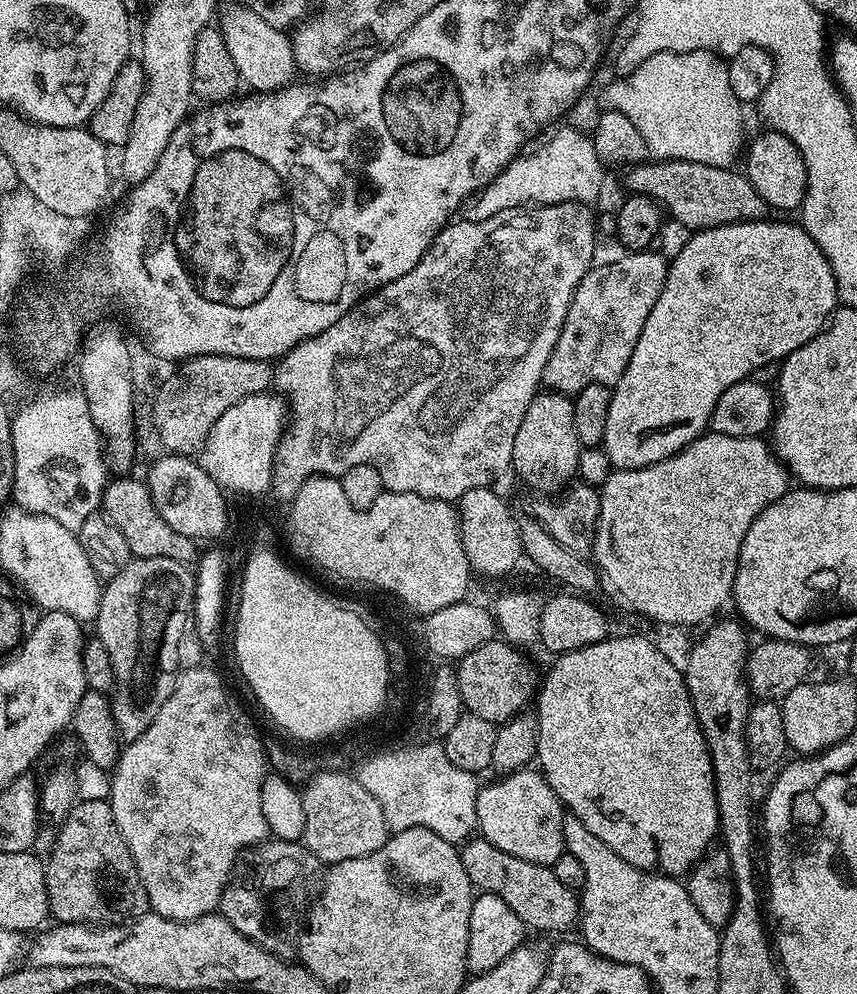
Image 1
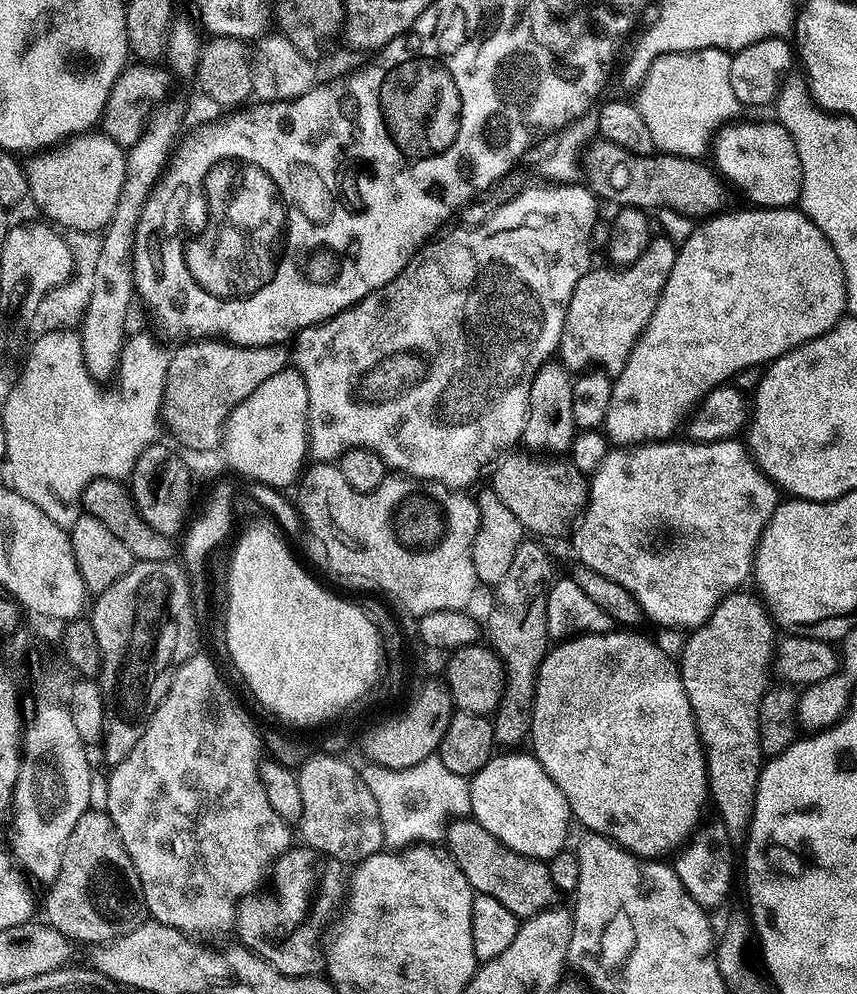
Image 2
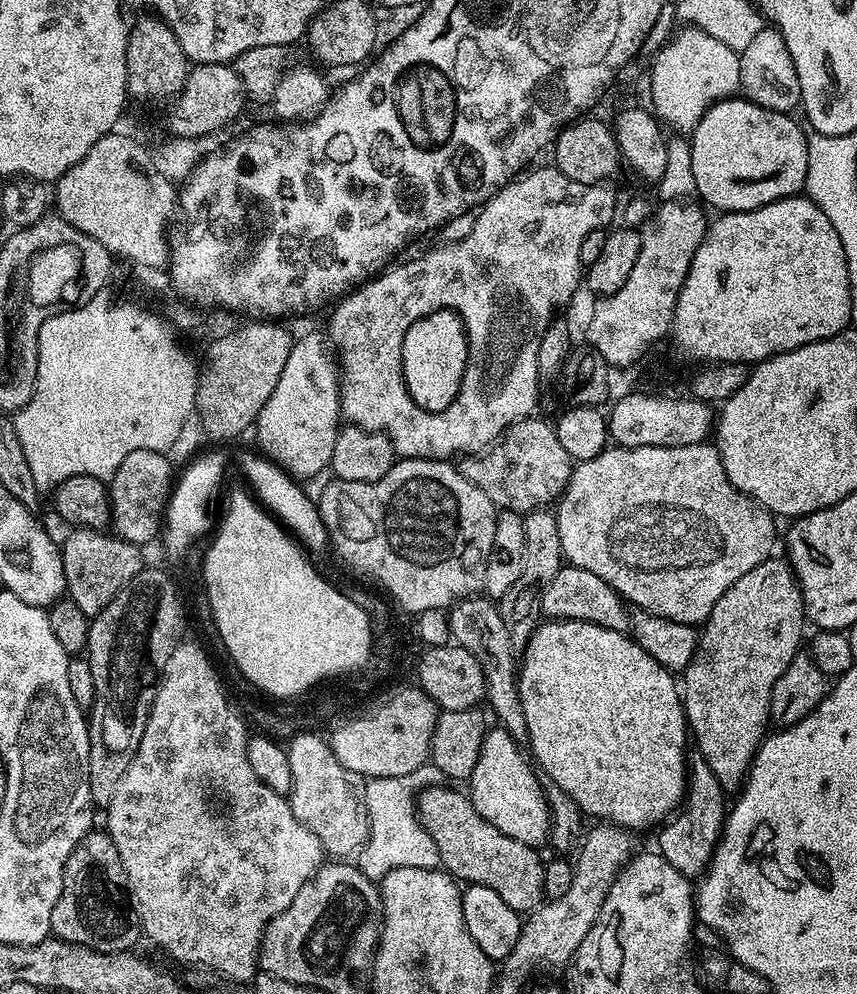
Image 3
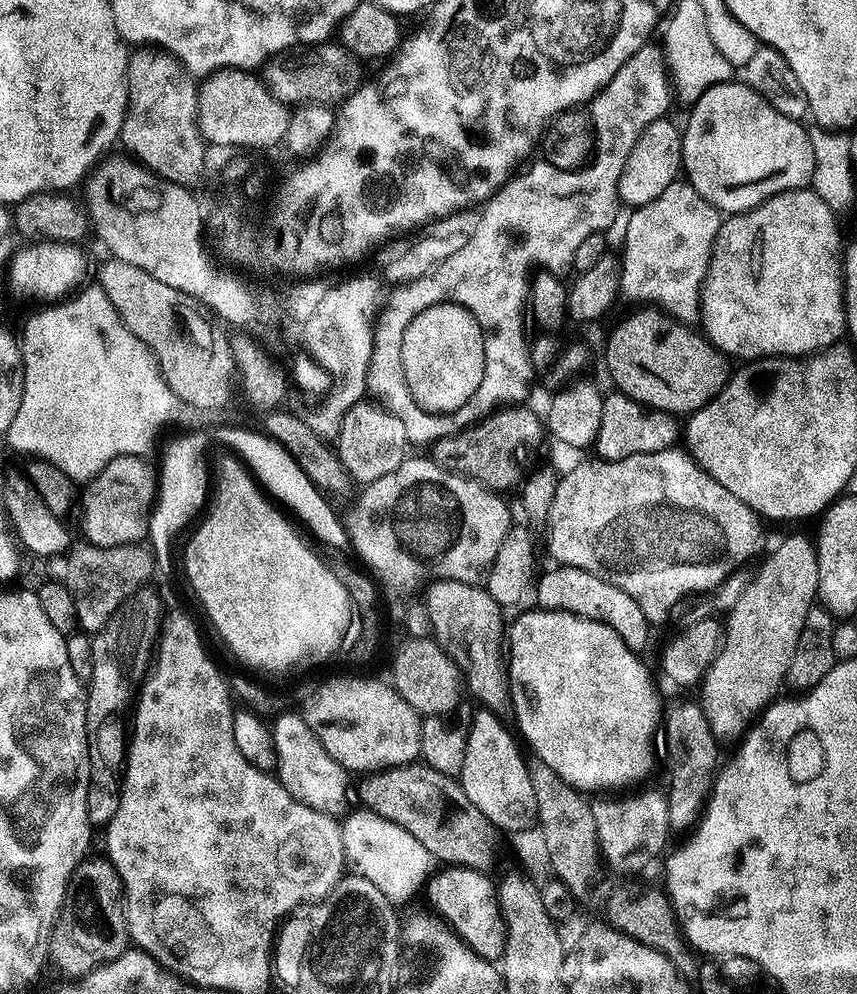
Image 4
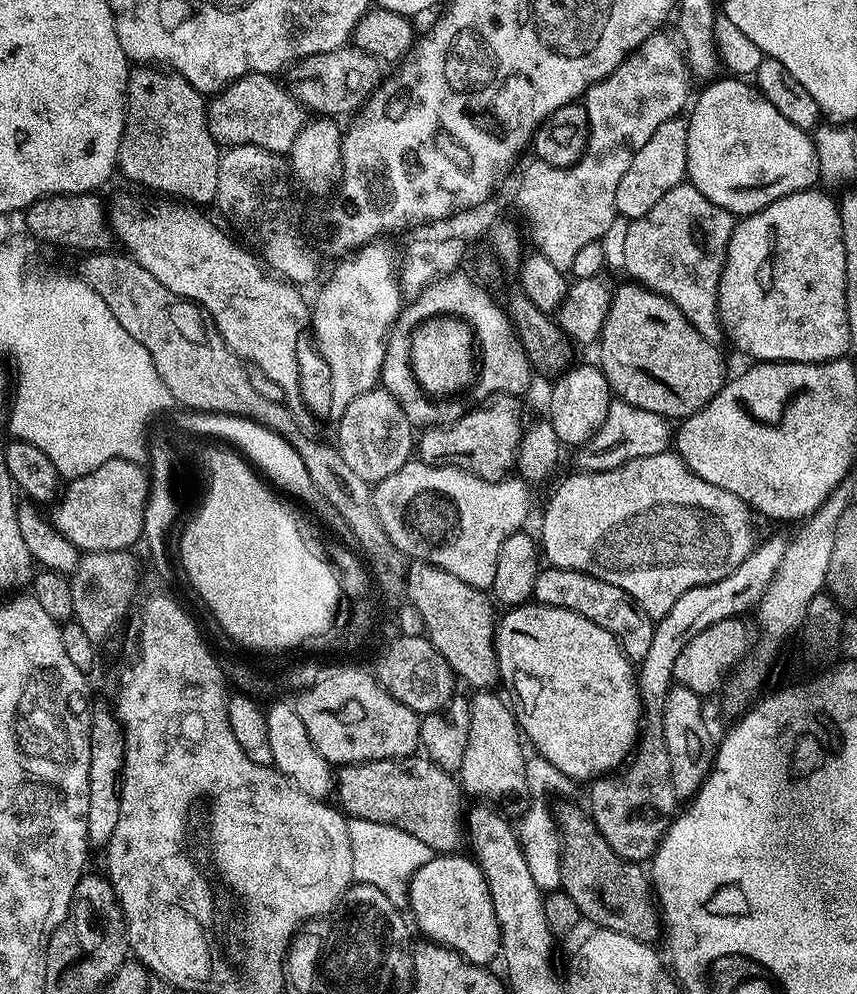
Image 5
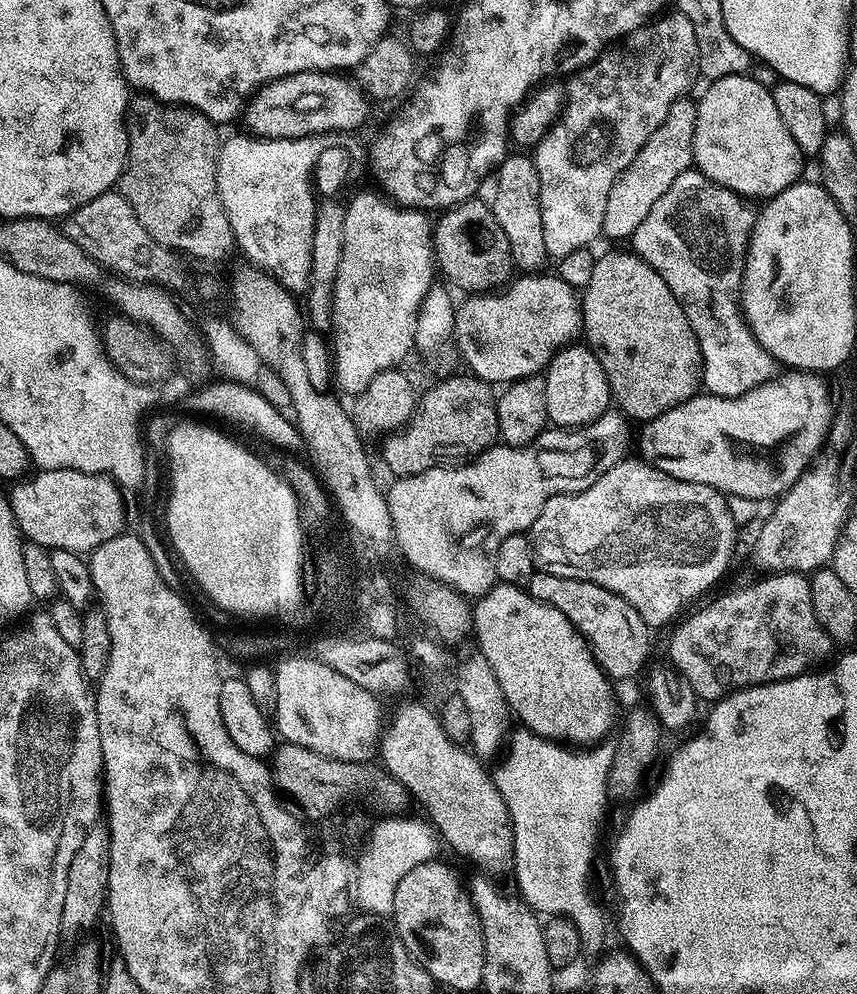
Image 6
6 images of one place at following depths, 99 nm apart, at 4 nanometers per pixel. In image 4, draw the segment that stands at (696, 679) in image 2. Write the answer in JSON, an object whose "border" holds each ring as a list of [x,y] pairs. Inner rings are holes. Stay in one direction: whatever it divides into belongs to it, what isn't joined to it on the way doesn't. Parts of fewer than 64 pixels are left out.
{"border":[[[788,536],[781,542],[780,548],[776,548],[764,560],[764,565],[757,570],[749,579],[746,590],[738,598],[738,602],[732,608],[732,611],[727,613],[725,623],[722,628],[722,643],[716,655],[712,659],[712,663],[707,667],[707,671],[703,675],[702,683],[699,685],[700,697],[698,703],[701,710],[706,716],[706,722],[710,726],[710,730],[716,735],[717,741],[724,742],[724,740],[739,741],[744,733],[752,727],[754,721],[759,717],[760,713],[773,703],[781,695],[780,687],[785,687],[786,681],[784,675],[786,670],[790,670],[790,658],[794,658],[794,646],[798,646],[798,638],[802,634],[802,625],[806,623],[806,614],[817,603],[818,597],[816,591],[818,590],[818,560],[816,558],[816,546],[811,539],[808,540],[804,536]]]}

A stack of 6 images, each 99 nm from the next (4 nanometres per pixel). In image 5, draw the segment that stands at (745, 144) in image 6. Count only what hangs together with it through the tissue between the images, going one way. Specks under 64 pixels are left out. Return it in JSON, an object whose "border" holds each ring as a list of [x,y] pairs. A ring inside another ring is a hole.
{"border":[[[728,78],[730,80],[713,79],[708,89],[701,94],[700,97],[695,97],[694,103],[691,105],[690,113],[687,117],[688,122],[688,137],[686,138],[686,173],[687,183],[692,184],[702,194],[706,194],[706,198],[710,202],[714,202],[719,208],[725,208],[732,213],[733,217],[743,218],[749,216],[752,212],[761,212],[766,206],[770,206],[770,202],[774,202],[783,196],[789,196],[795,192],[806,192],[813,187],[815,180],[821,179],[820,167],[818,166],[818,154],[816,153],[816,141],[805,129],[794,126],[794,122],[790,122],[790,118],[785,118],[783,114],[778,114],[778,110],[774,110],[774,106],[770,106],[770,102],[760,92],[760,89],[753,86],[751,83],[745,82],[740,78]]]}

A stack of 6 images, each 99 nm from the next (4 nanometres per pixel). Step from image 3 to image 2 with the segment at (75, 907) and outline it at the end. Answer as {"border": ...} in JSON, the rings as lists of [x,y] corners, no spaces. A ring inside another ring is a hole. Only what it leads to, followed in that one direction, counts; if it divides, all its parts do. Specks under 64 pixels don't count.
{"border":[[[89,810],[78,818],[70,838],[66,838],[60,869],[47,892],[47,923],[73,942],[107,946],[149,919],[134,862],[130,862],[130,854],[126,854],[126,846],[122,846],[122,838],[104,810]]]}

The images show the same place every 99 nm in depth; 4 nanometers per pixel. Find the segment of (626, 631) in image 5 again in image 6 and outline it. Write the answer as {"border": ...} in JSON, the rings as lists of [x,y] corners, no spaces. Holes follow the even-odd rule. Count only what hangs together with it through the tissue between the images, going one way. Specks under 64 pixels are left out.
{"border":[[[539,570],[533,572],[532,577],[528,579],[526,591],[538,598],[538,602],[546,602],[562,610],[562,614],[570,618],[572,625],[582,633],[591,646],[592,653],[600,663],[600,669],[613,681],[628,680],[640,671],[645,671],[650,629],[646,622],[642,622],[642,614],[638,614],[638,610],[634,610],[634,606],[630,606],[626,598],[589,580],[562,578],[558,574]]]}

